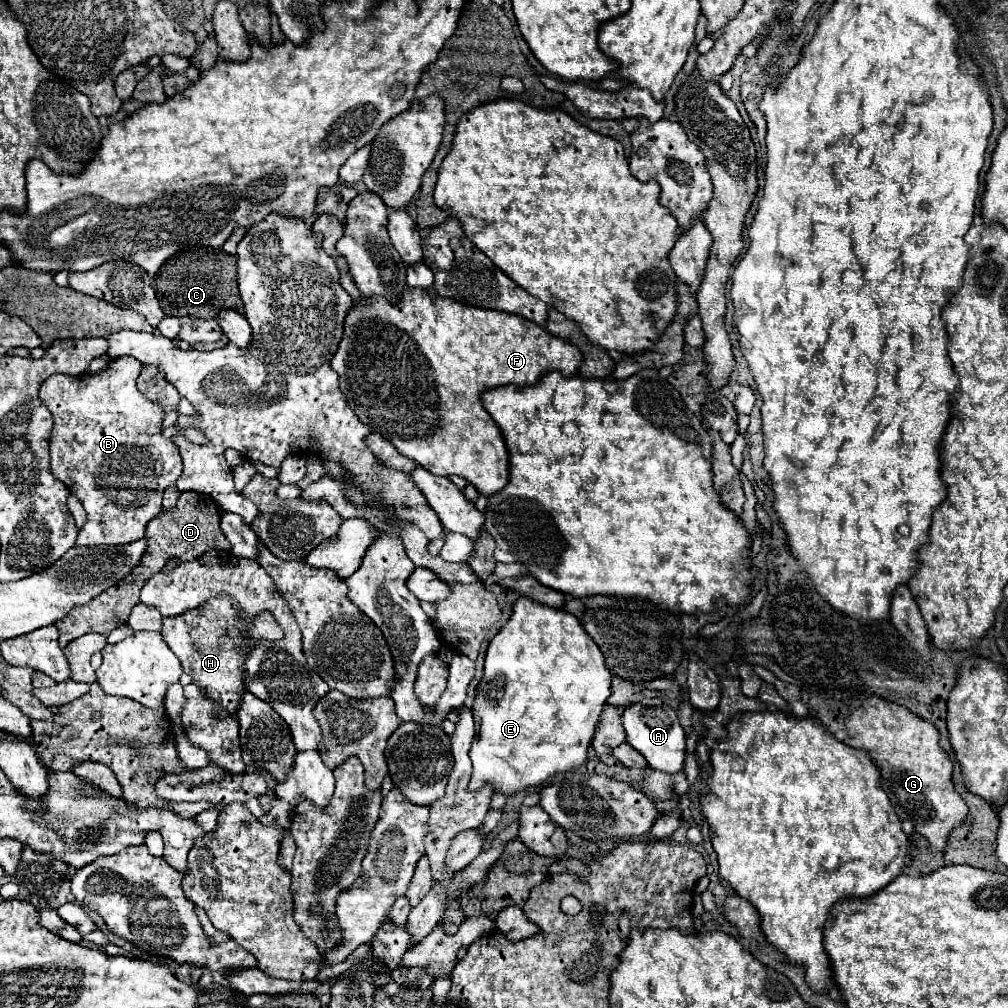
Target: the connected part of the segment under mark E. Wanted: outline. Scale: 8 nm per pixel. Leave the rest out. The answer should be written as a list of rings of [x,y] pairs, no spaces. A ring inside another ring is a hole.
[[[519,597],[513,603],[513,613],[511,613],[509,621],[503,625],[503,629],[489,643],[487,657],[485,657],[485,675],[483,675],[479,687],[477,687],[473,717],[481,719],[481,723],[479,723],[479,735],[475,737],[475,741],[471,745],[471,751],[469,751],[471,761],[473,761],[473,777],[471,777],[469,789],[481,789],[485,783],[491,783],[495,787],[495,793],[505,793],[507,797],[511,797],[519,791],[541,785],[551,775],[565,773],[565,771],[571,771],[571,769],[583,765],[587,761],[587,749],[589,749],[591,739],[595,735],[601,709],[603,709],[609,695],[611,695],[611,673],[605,667],[603,655],[599,653],[599,647],[595,645],[595,641],[591,641],[591,637],[587,637],[587,631],[583,629],[581,621],[575,615],[571,615],[563,609],[553,609],[549,605],[543,605],[543,603],[537,603],[537,601],[525,601],[525,597]]]

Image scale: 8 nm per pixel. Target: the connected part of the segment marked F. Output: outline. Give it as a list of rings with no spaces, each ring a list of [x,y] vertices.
[[[405,289],[405,293],[401,295],[401,299],[397,303],[389,303],[385,297],[361,297],[359,303],[355,303],[347,317],[345,317],[345,331],[343,331],[343,339],[339,341],[339,347],[333,355],[331,367],[335,369],[335,373],[339,373],[339,381],[341,381],[341,393],[347,397],[347,405],[351,405],[351,409],[355,411],[355,415],[359,417],[359,421],[363,421],[365,425],[369,425],[373,429],[373,433],[379,433],[381,437],[385,437],[387,441],[393,443],[393,447],[403,453],[405,457],[417,461],[419,465],[423,465],[427,471],[431,471],[433,475],[441,475],[441,477],[449,477],[449,475],[459,475],[463,479],[467,479],[469,483],[473,483],[477,487],[479,493],[483,495],[491,495],[497,493],[499,489],[503,489],[509,481],[509,455],[507,455],[507,447],[503,441],[503,435],[499,433],[499,427],[495,425],[495,421],[489,417],[489,413],[485,411],[483,403],[481,403],[481,393],[493,387],[501,387],[501,385],[533,385],[537,383],[545,373],[549,371],[559,371],[565,377],[571,377],[577,373],[579,365],[581,365],[583,357],[581,351],[575,345],[569,345],[567,341],[547,333],[543,327],[531,323],[525,317],[519,315],[509,315],[503,311],[495,311],[495,309],[479,309],[473,305],[459,305],[459,301],[447,301],[447,297],[439,297],[435,291],[429,289]]]

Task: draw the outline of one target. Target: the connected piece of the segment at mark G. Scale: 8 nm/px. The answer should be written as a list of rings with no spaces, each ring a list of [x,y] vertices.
[[[869,697],[861,709],[851,713],[845,725],[849,735],[843,743],[865,749],[871,755],[873,763],[881,769],[883,789],[899,819],[909,819],[913,823],[913,831],[925,837],[931,853],[945,851],[951,831],[967,817],[967,805],[953,789],[953,765],[949,755],[937,743],[937,729],[905,707],[881,697]]]

